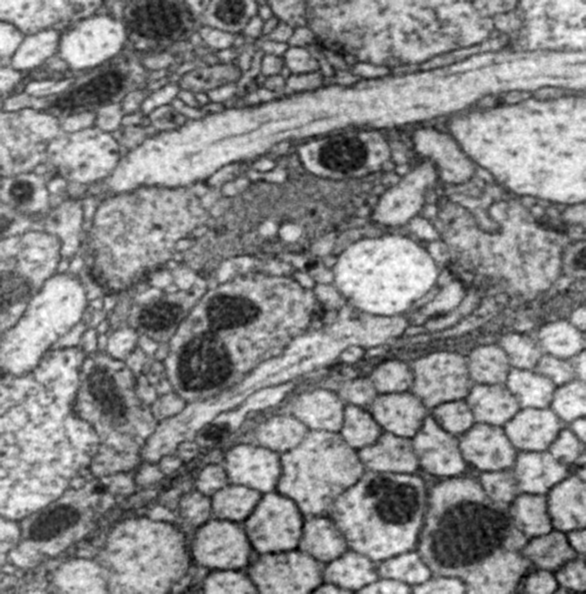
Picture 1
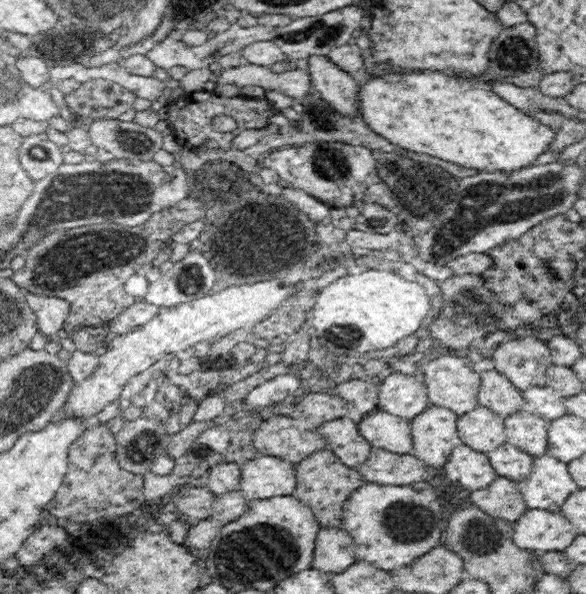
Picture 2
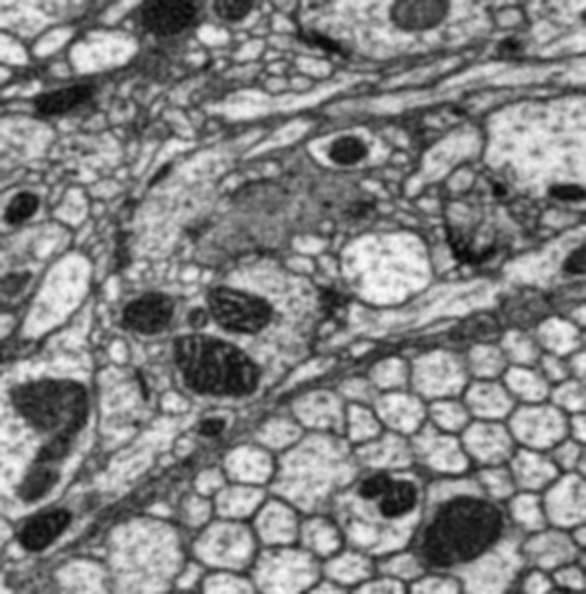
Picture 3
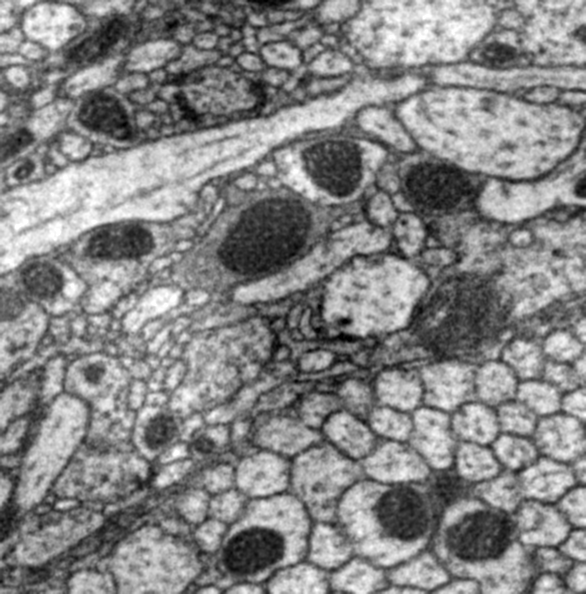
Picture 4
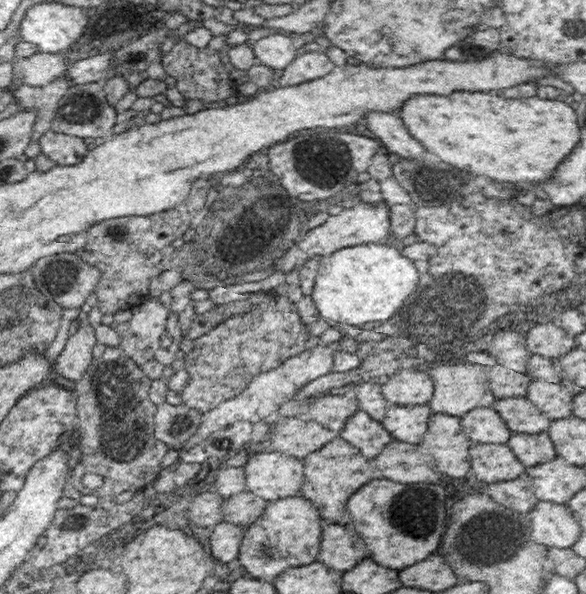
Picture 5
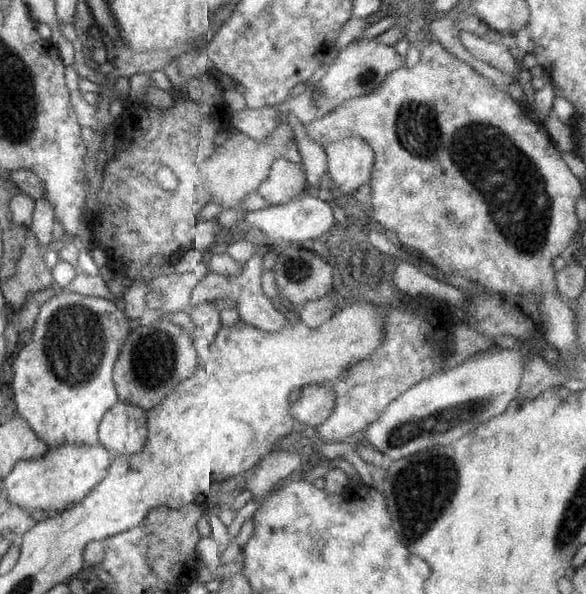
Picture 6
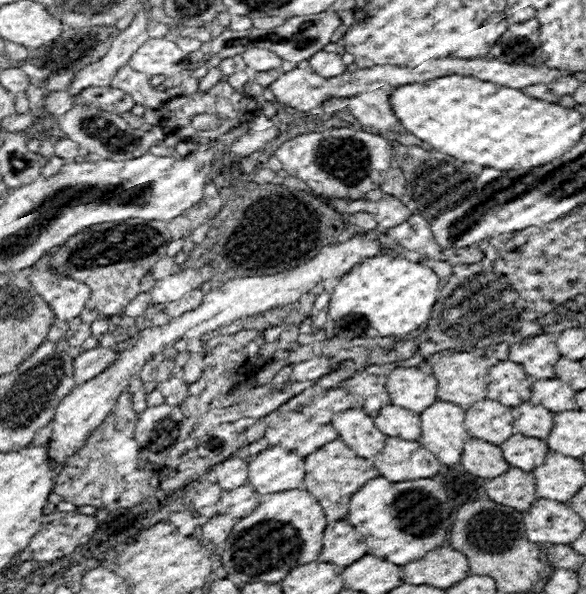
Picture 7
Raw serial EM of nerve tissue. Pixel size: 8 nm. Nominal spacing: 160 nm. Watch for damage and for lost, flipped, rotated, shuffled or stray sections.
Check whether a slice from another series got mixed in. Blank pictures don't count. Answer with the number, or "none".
6

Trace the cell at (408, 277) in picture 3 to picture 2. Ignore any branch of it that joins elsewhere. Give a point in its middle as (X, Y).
(368, 313)

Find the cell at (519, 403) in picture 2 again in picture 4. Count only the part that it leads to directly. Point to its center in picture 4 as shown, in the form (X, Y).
(496, 382)

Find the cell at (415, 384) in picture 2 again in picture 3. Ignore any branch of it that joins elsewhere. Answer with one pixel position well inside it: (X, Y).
(390, 373)

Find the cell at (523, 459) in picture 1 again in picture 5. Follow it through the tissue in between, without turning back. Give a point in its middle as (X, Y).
(557, 482)

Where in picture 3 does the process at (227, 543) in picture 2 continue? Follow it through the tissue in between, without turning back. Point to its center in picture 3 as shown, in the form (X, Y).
(276, 524)

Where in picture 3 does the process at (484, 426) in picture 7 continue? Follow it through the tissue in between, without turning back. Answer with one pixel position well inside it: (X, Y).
(451, 415)

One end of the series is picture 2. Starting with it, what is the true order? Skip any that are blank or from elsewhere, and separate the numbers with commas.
2, 7, 4, 5, 1, 3

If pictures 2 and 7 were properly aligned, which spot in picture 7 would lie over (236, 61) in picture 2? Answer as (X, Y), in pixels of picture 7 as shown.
(225, 66)

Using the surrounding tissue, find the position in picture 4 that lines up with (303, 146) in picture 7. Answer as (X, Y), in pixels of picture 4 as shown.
(292, 151)

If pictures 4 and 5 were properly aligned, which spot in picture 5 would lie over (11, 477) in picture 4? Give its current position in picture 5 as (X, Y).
(25, 481)

